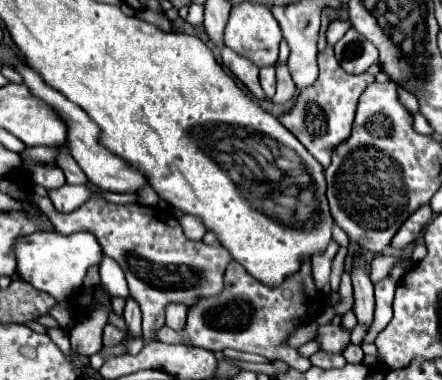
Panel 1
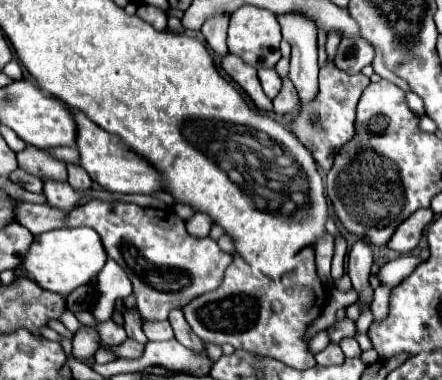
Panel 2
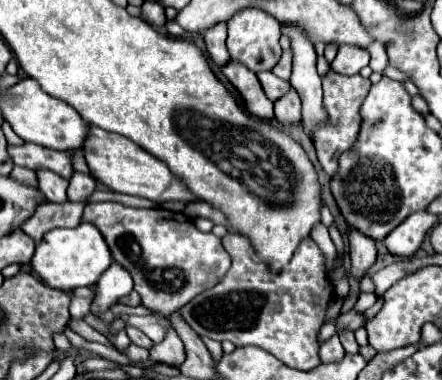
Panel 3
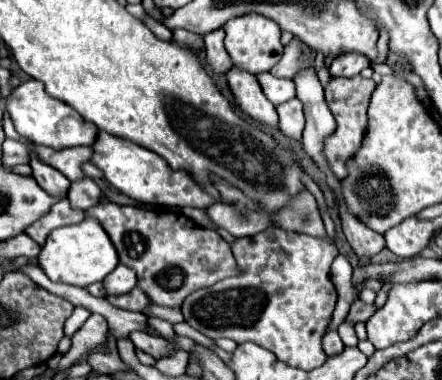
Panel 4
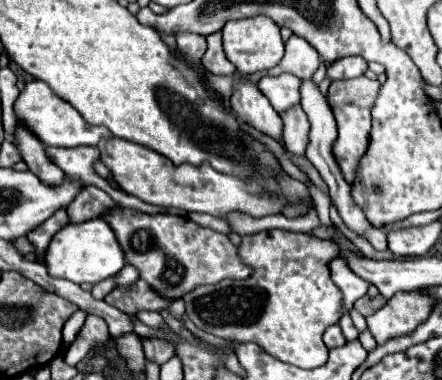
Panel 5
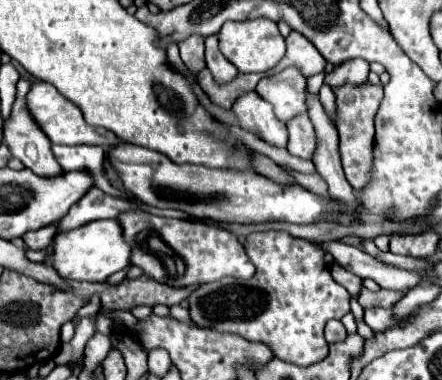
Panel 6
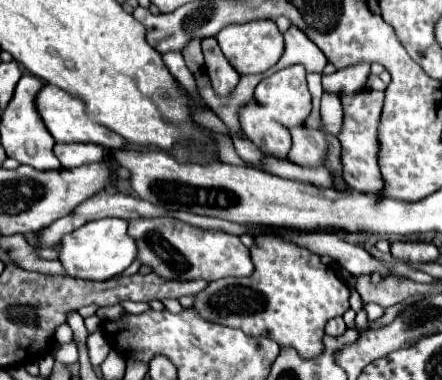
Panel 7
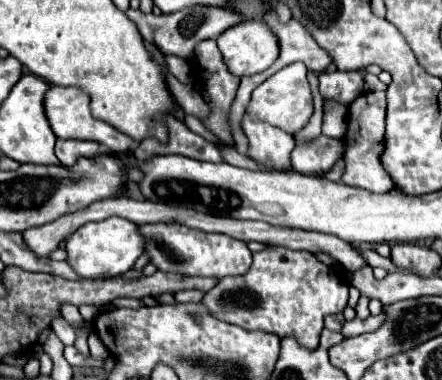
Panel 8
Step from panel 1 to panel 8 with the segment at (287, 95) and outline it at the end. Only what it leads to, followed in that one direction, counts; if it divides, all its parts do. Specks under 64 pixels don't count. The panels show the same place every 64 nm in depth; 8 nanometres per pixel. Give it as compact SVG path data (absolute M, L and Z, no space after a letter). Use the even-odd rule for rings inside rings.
M320 136L308 144L296 144L292 152L292 166L300 174L320 176L328 172L344 154L344 140Z

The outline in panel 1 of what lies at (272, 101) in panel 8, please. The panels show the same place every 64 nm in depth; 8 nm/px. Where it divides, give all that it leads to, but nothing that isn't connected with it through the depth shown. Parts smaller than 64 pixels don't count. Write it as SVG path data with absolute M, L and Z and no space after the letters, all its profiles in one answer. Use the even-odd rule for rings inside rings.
M272 66L260 70L260 84L262 84L262 90L266 92L266 96L272 98L276 92L276 74L274 74Z

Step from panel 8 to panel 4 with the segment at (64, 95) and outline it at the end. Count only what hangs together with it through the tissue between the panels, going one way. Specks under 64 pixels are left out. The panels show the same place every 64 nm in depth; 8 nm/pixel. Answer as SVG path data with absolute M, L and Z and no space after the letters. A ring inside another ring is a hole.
M40 80L22 82L8 96L6 104L8 104L8 112L12 116L12 122L18 130L18 134L34 144L42 144L42 146L50 146L50 148L92 146L98 136L98 128L94 124L88 124L72 106L48 96L48 92L44 90L44 84Z

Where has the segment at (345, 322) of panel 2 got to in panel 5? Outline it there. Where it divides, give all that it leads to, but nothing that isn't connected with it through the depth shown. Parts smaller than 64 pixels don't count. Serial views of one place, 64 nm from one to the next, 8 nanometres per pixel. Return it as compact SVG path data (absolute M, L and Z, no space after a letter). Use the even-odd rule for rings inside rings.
M368 294L366 296L362 296L360 300L356 300L356 308L362 312L362 316L370 316L372 312L376 312L378 308L382 308L386 304L386 298L382 296L382 294L378 294L378 296L374 296L374 298L370 298Z

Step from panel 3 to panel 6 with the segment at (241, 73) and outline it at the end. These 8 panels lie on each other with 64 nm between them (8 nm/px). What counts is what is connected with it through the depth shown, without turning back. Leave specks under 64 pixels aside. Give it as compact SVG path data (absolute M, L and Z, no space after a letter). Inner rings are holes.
M254 92L240 96L234 104L234 114L240 120L240 126L248 132L254 132L258 138L276 148L286 148L288 130L286 124L272 116L272 106L266 100L260 100Z

